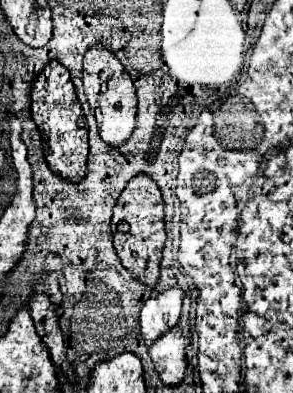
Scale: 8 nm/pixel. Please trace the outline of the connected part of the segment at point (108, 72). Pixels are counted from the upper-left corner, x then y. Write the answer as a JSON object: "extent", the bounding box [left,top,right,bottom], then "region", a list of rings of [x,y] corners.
{"extent":[82,43,136,147],"region":[[[96,43],[94,47],[90,47],[84,55],[82,79],[84,79],[86,97],[88,97],[88,103],[94,111],[94,115],[96,115],[102,139],[112,147],[126,141],[132,135],[134,125],[136,125],[134,123],[136,93],[134,93],[132,79],[130,79],[130,75],[126,75],[126,69],[120,63],[120,59],[116,57],[116,53],[112,49],[108,49],[104,43]]]}

